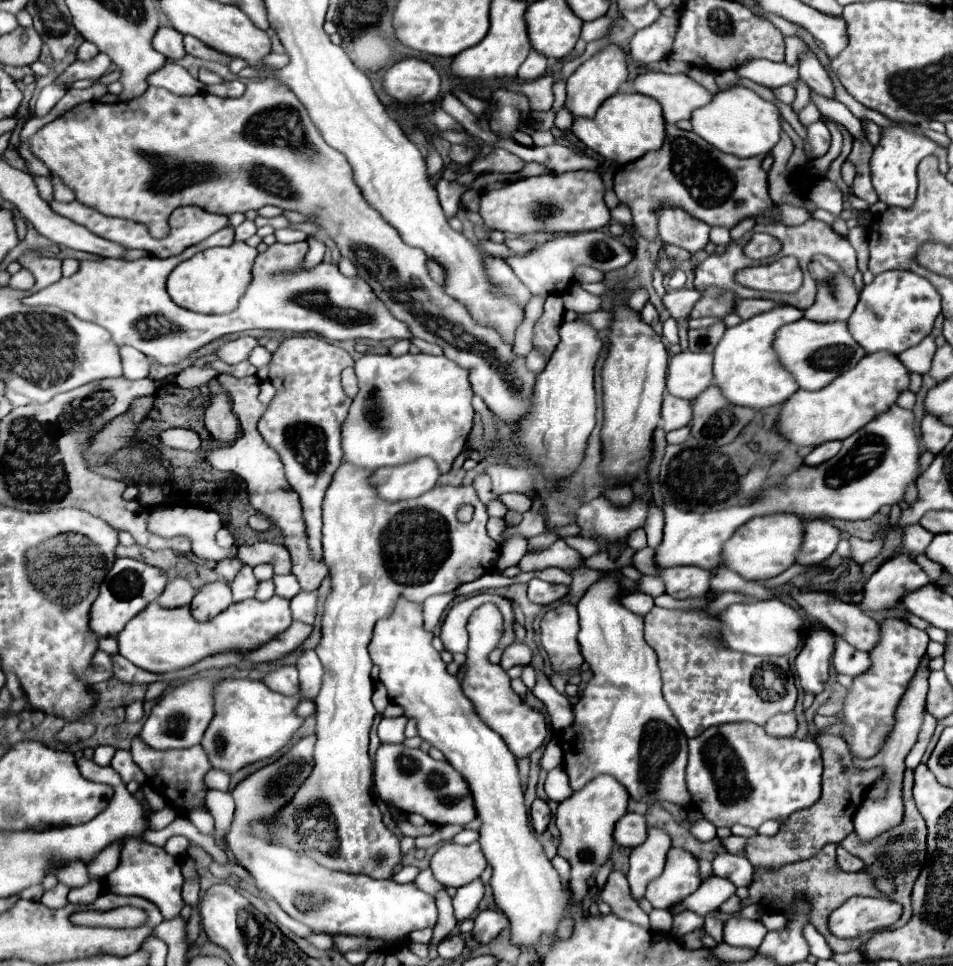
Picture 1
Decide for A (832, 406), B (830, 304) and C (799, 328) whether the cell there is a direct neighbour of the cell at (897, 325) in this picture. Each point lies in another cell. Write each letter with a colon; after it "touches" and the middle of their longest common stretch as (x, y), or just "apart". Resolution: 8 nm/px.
A: touches (880, 351)
B: touches (853, 308)
C: touches (853, 338)

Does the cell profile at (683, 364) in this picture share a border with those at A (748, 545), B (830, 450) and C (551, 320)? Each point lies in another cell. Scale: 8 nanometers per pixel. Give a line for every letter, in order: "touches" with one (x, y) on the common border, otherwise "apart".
A: apart
B: apart
C: apart

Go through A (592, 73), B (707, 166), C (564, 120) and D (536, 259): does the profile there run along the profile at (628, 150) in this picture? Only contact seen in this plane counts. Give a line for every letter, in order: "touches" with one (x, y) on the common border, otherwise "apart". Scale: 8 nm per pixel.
A: touches (599, 106)
B: touches (648, 151)
C: touches (571, 124)
D: apart

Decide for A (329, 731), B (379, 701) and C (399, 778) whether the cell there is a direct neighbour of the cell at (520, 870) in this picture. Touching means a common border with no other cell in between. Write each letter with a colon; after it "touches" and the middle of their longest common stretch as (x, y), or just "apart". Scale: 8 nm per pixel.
A: touches (386, 617)
B: touches (385, 689)
C: touches (467, 783)

